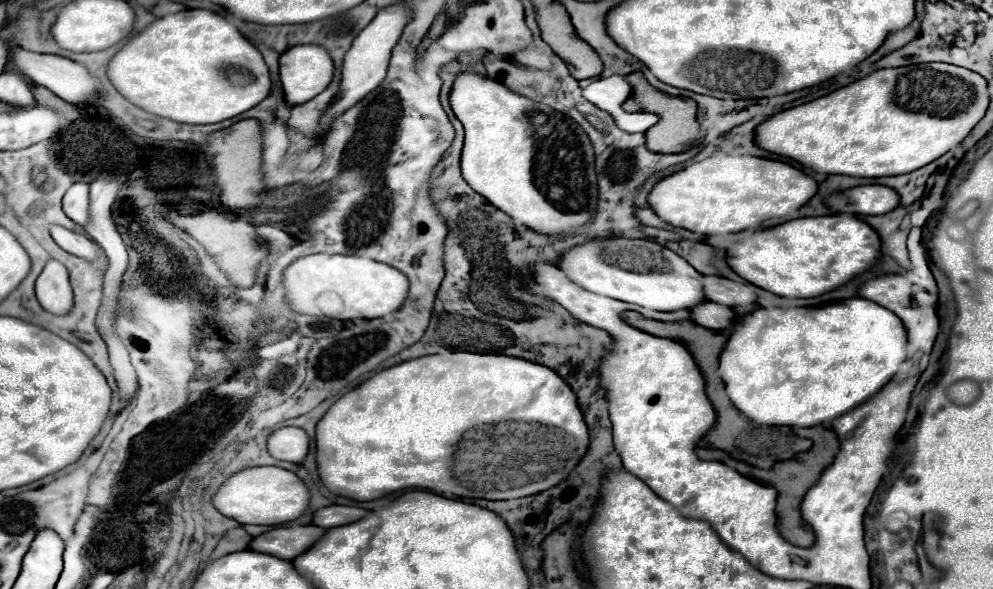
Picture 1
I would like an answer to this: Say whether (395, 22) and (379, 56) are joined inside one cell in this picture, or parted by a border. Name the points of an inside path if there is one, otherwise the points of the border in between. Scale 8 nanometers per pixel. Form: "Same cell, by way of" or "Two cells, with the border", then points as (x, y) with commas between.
Same cell, by way of (376, 37)

